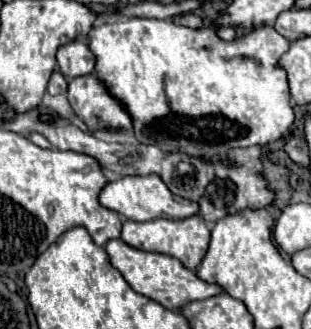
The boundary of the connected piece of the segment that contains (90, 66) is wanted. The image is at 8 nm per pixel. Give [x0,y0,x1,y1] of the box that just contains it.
[57,41,95,79]

